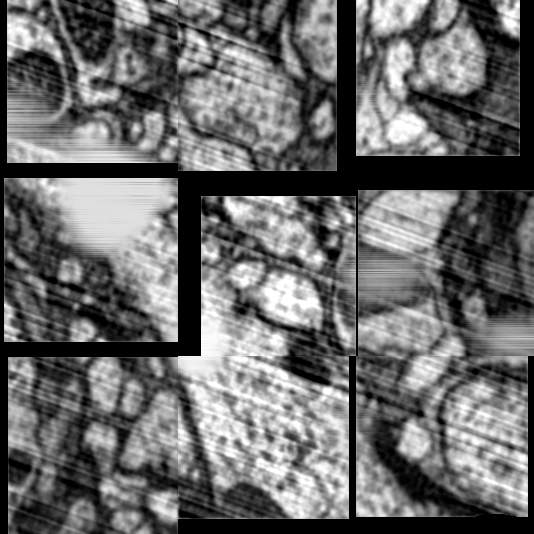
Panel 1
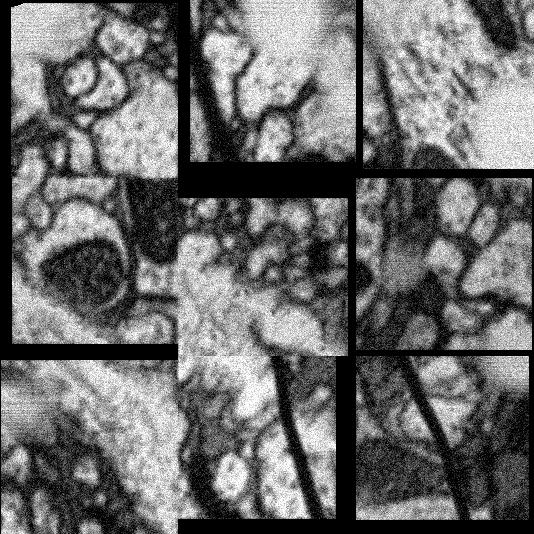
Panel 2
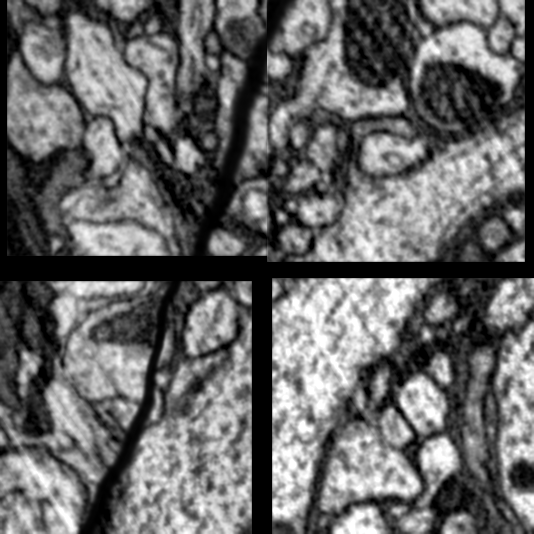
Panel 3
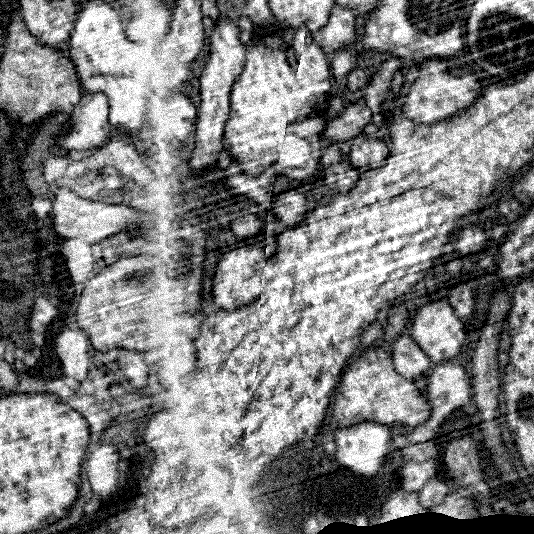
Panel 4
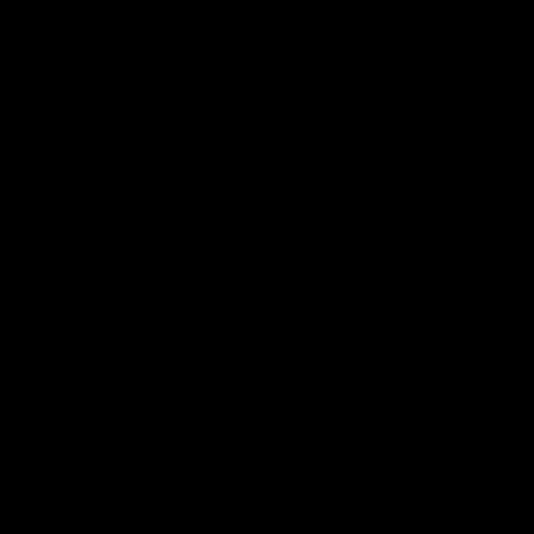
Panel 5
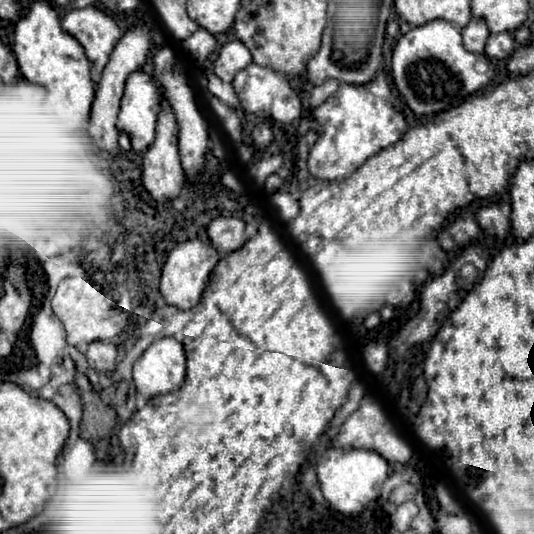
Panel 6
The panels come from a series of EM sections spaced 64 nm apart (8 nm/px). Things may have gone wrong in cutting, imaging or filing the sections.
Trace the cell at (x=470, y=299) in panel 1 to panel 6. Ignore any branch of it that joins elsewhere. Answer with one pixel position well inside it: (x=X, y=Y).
(x=11, y=312)

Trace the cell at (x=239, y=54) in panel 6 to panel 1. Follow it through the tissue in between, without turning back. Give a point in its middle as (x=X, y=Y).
(x=196, y=56)

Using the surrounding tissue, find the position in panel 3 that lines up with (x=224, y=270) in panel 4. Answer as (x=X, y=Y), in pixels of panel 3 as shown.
(x=189, y=320)

